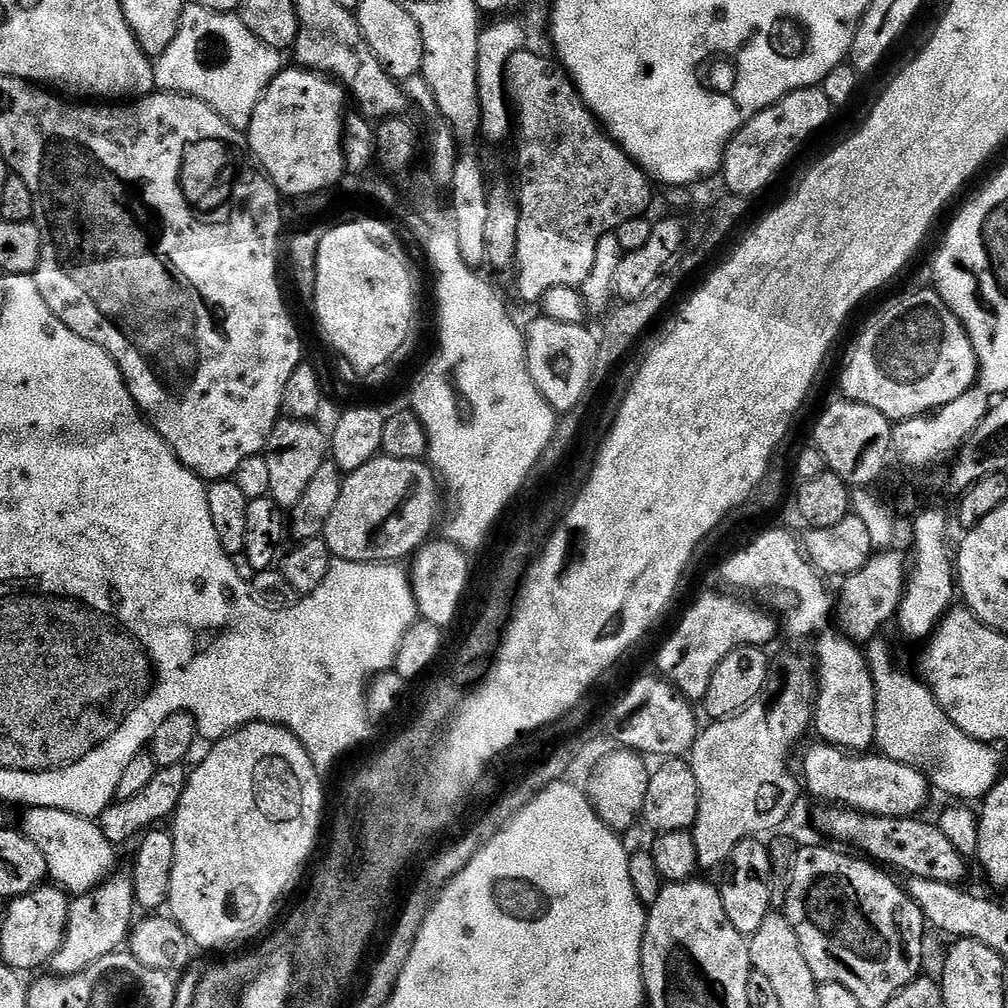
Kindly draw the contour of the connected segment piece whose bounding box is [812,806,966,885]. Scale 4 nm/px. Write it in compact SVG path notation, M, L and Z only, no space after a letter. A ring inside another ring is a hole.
M820 806L812 816L812 824L824 836L829 836L837 845L853 844L861 848L865 857L905 872L905 877L930 878L934 882L946 882L959 885L964 876L966 858L942 834L935 824L923 824L920 818L897 818L895 816L869 816L862 812L853 812L843 806ZM876 859L876 860L875 860ZM884 863L884 864L883 864ZM892 867L892 868L891 868Z

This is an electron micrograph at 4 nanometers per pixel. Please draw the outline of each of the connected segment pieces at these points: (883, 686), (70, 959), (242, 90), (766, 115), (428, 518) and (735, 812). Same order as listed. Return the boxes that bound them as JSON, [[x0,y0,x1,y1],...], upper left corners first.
[[866,638,1001,801],[50,874,138,976],[155,2,282,130],[722,87,834,196],[322,454,442,564],[690,665,814,869]]

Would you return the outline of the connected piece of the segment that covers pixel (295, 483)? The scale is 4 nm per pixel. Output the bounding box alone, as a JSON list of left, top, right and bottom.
[262,419,330,510]

